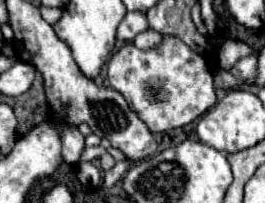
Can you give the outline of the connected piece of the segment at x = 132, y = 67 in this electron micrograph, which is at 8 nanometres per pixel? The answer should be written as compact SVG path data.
M166 37L160 47L148 51L132 43L122 45L108 63L108 81L152 133L184 127L216 103L212 73L204 57L176 37Z

